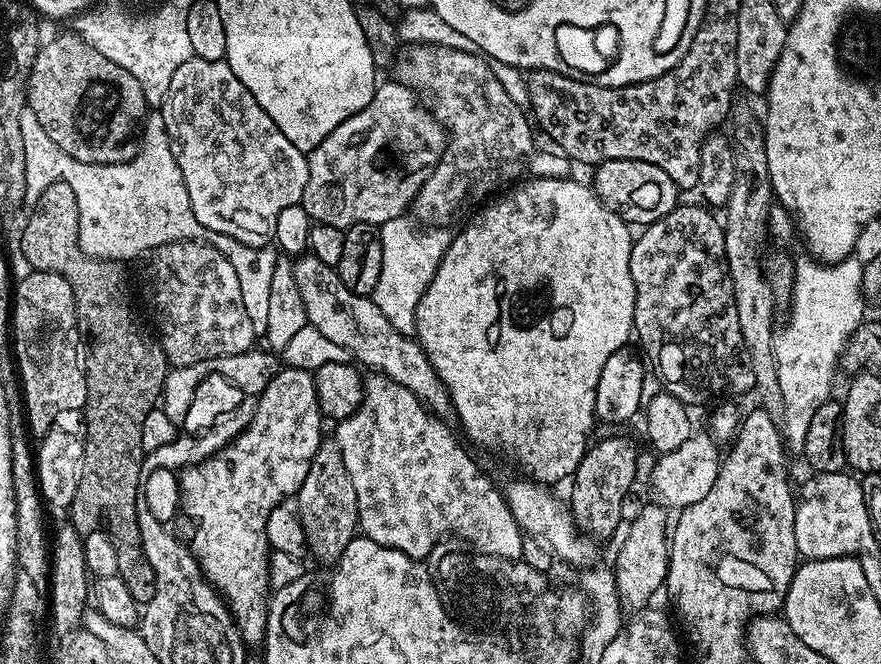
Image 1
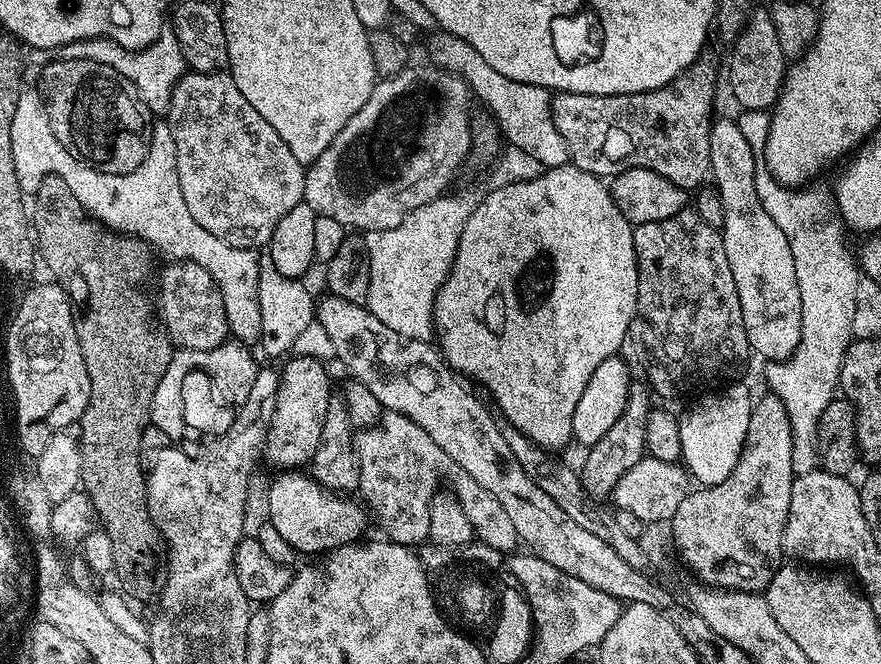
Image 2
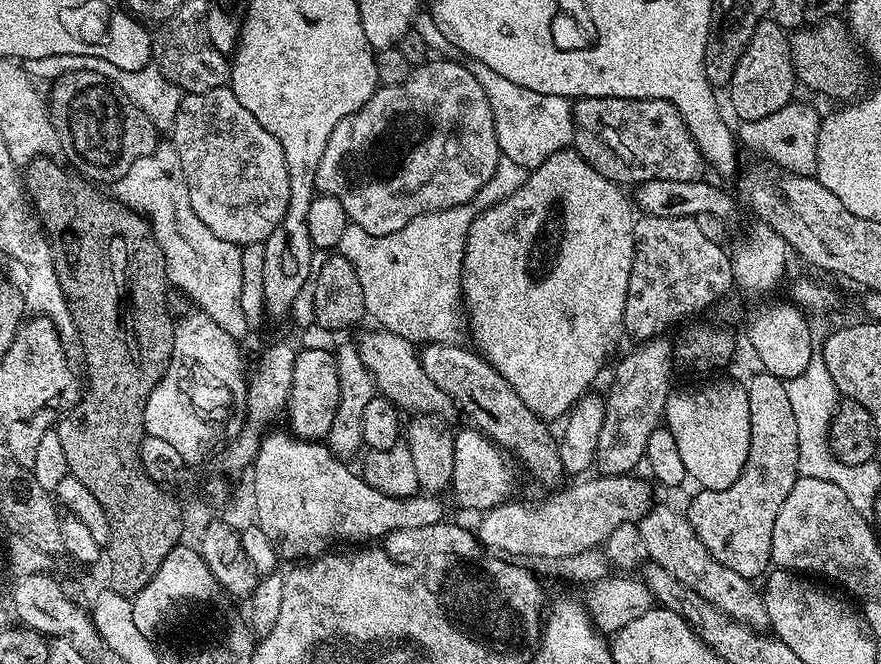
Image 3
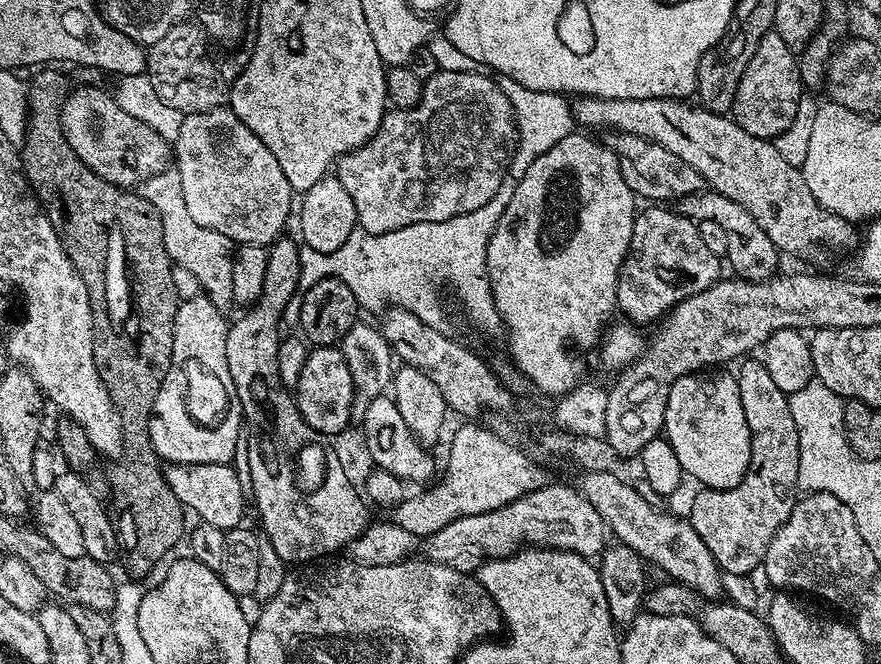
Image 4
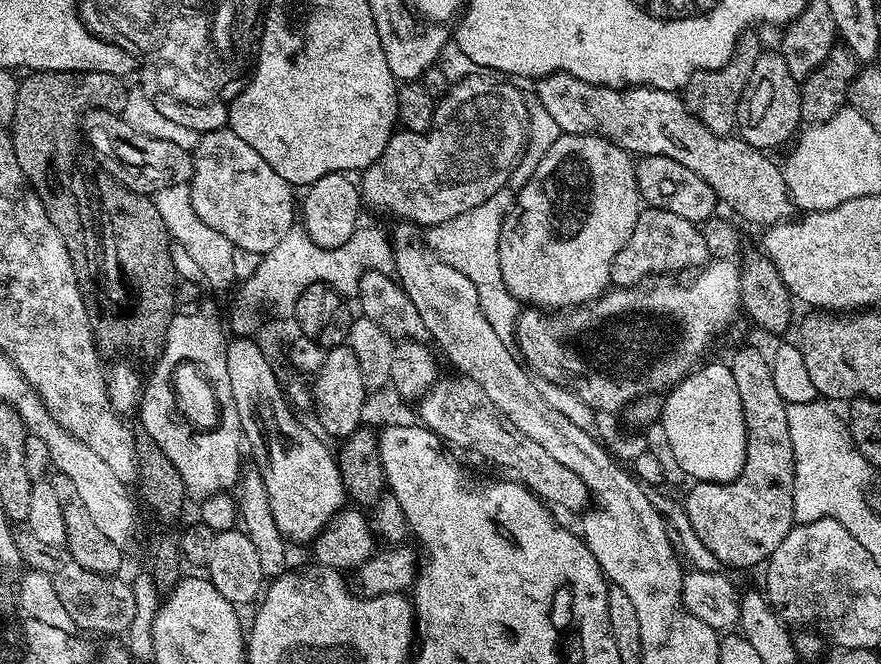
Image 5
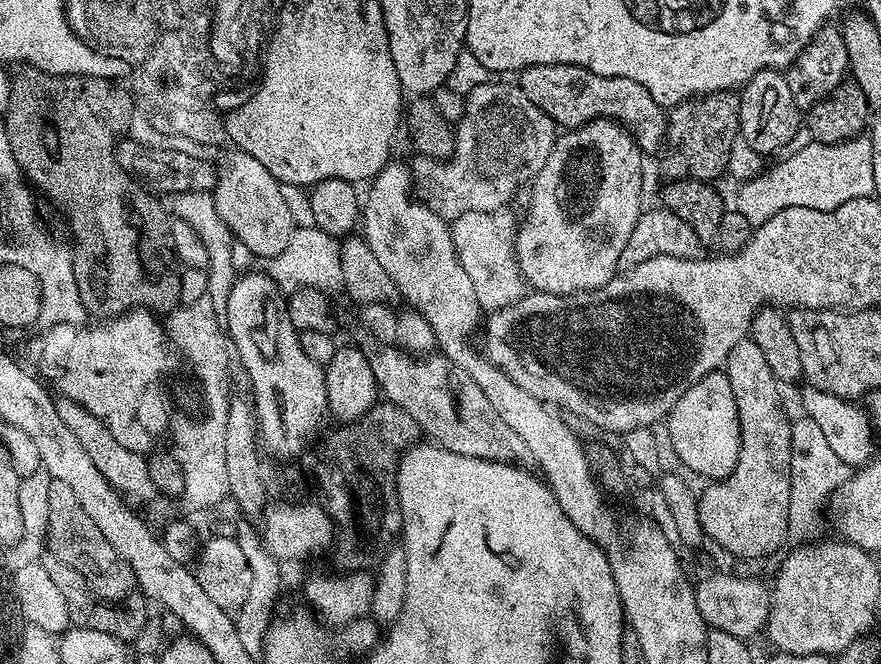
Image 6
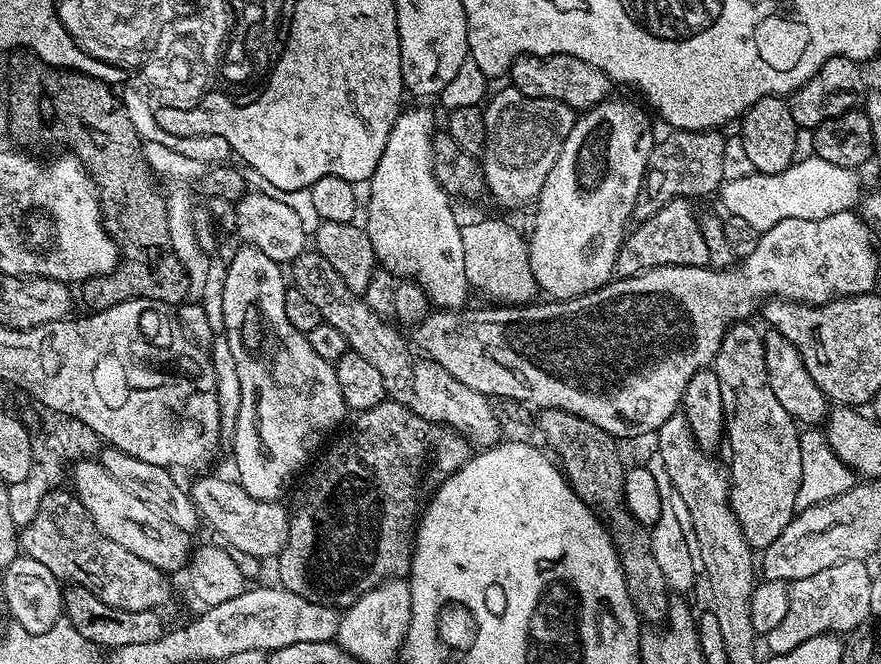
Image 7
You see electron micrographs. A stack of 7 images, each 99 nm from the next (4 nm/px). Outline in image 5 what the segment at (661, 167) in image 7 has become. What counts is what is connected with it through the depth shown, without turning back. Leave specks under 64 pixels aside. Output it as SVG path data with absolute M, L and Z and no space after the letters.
M752 35L741 36L732 57L721 68L693 72L682 89L682 99L688 113L719 136L727 136L737 131L738 102L742 102L742 90L746 90L746 82L750 82L750 70L754 70L754 62L762 51L759 38Z

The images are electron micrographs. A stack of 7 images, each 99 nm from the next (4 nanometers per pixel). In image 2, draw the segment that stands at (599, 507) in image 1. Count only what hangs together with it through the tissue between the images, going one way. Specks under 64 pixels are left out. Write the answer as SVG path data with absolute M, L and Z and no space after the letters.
M640 382L633 383L626 410L622 410L622 418L618 418L618 422L614 422L614 426L610 426L610 430L606 430L606 434L602 434L602 438L598 438L598 442L594 442L587 449L588 457L585 458L584 465L579 465L578 471L580 483L590 495L597 498L611 497L614 486L618 486L622 474L626 474L626 470L630 470L639 460L644 459L646 422L654 407L654 401L648 397L649 389L645 388Z

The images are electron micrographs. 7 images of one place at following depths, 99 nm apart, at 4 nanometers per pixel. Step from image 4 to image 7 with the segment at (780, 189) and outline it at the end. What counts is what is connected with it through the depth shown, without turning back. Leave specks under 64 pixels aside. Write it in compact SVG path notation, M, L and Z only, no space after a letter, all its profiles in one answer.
M566 54L518 57L512 61L510 84L527 96L557 100L577 110L593 108L601 101L609 99L611 92L608 91L614 88L613 81L609 80L605 72L598 70L598 66L590 66L590 62L582 62L582 58Z

